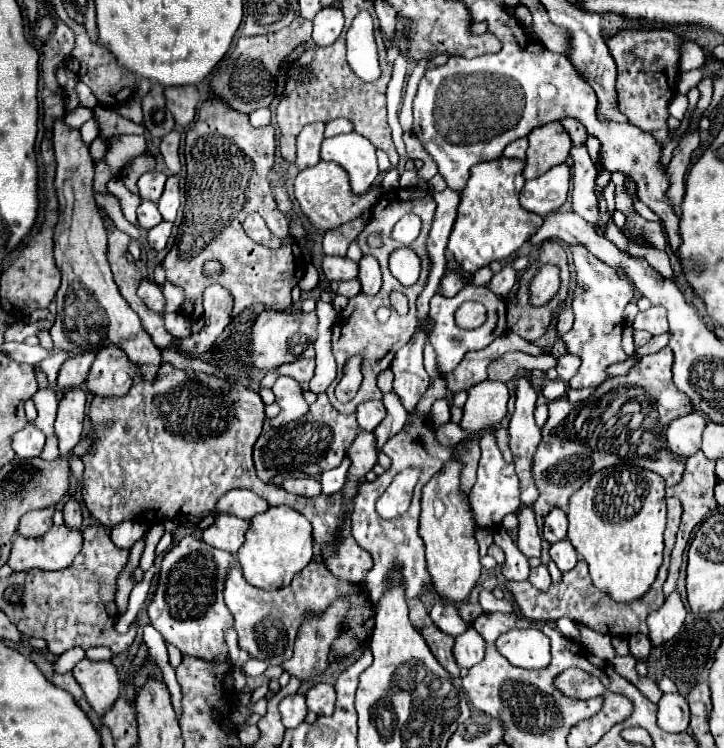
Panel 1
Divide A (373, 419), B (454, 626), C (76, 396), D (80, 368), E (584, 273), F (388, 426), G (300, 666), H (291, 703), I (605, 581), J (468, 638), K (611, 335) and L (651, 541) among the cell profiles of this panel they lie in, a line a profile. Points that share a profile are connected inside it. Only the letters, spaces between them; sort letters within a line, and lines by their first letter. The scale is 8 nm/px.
A
B
C
D
E K
F
G
H
I L
J

